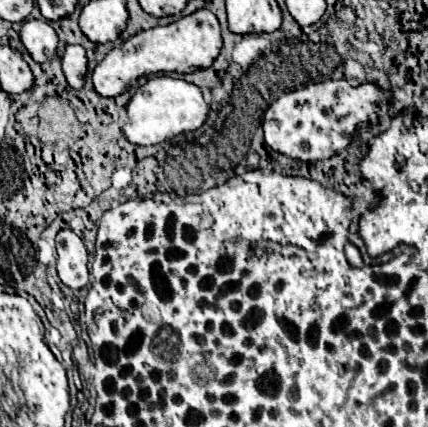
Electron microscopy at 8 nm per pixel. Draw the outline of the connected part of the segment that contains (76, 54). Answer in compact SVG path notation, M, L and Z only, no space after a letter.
M78 44L66 46L64 58L62 58L62 68L66 74L66 80L72 88L80 90L84 84L84 76L88 72L88 60L86 60L86 50Z

